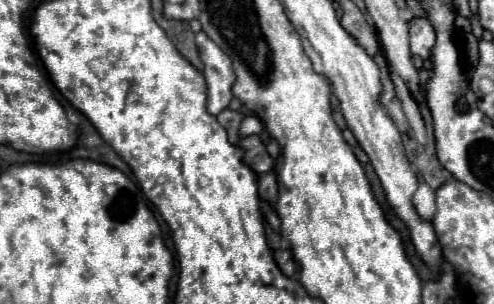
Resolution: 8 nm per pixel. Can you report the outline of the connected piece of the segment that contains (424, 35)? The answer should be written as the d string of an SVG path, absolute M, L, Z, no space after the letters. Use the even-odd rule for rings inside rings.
M413 18L409 22L409 36L411 36L411 54L427 60L435 46L435 30L429 20Z

